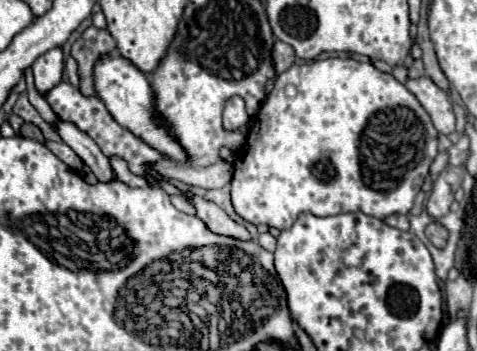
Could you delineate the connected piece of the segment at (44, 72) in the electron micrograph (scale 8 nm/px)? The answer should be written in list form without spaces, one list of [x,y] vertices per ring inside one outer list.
[[[56,47],[40,56],[31,66],[35,89],[39,95],[47,95],[55,85],[61,83],[63,75],[63,51]]]

